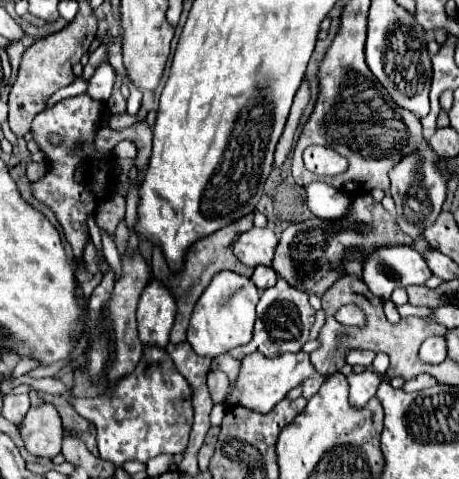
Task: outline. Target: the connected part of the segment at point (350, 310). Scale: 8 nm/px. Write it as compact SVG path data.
M348 304L342 306L337 310L335 314L336 320L345 326L356 326L356 328L362 328L366 324L366 316L364 312L354 306L354 304Z

